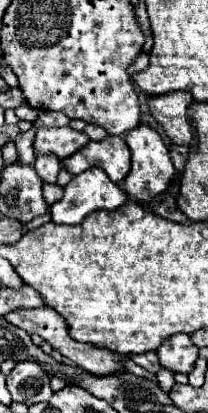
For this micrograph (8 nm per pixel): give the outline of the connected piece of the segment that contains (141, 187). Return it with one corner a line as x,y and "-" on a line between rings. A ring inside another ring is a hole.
147,124
135,126
133,130
129,130
125,134
125,142
127,142
129,150
131,150
131,172
127,174
123,184
125,184
127,192
137,202
145,204
147,200
151,200
153,196
161,194
171,184
171,178
177,176
177,170
175,170
175,166
173,166
173,162
169,158
169,150
167,150
163,138
151,126
147,126

